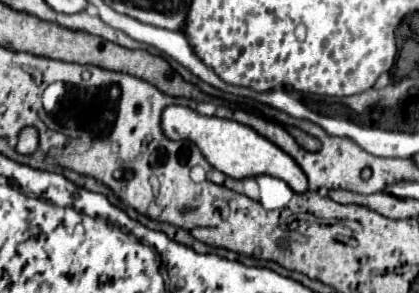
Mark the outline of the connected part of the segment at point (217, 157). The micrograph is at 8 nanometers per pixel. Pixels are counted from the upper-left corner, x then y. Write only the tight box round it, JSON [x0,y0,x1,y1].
[161,104,307,194]

